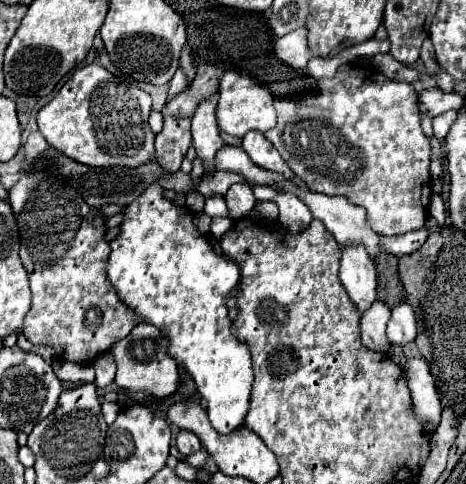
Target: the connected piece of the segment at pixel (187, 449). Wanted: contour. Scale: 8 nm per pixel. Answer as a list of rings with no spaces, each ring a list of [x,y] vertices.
[[[179,431],[179,435],[177,435],[177,449],[179,449],[181,455],[191,455],[191,453],[201,449],[201,443],[199,443],[195,433]]]

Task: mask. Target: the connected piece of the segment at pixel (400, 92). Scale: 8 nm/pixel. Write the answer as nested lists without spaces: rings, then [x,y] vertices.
[[[343,64],[333,79],[319,79],[319,93],[303,99],[275,99],[277,125],[263,135],[275,145],[285,163],[309,189],[325,195],[347,197],[353,205],[367,209],[369,225],[379,235],[403,235],[421,229],[429,215],[431,201],[431,145],[421,129],[417,93],[409,83],[387,79],[377,69]]]

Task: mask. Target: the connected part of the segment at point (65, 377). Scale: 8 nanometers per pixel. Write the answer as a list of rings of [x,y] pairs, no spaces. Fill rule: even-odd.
[[[53,361],[53,369],[61,381],[93,383],[93,379],[95,379],[93,365],[81,365],[81,363],[71,363],[71,361]]]

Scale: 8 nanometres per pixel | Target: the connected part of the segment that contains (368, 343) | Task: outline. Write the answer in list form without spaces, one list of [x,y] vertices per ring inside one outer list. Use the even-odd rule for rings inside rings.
[[[377,301],[375,305],[371,305],[371,309],[367,309],[367,313],[363,313],[363,317],[361,317],[361,339],[363,339],[365,347],[379,351],[379,353],[389,351],[391,343],[385,335],[389,317],[391,317],[391,309],[383,301]]]

